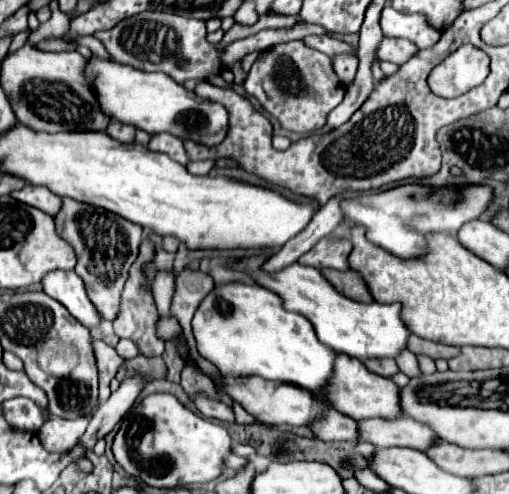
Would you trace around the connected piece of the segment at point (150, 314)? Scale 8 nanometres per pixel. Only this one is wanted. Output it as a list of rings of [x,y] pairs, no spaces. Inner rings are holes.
[[[145,236],[141,246],[139,246],[139,258],[135,260],[135,264],[129,270],[129,278],[125,282],[125,288],[121,292],[121,304],[119,304],[119,314],[113,320],[113,328],[115,334],[119,338],[129,338],[133,340],[143,356],[161,356],[165,350],[165,342],[157,336],[157,322],[159,322],[159,314],[157,314],[157,306],[151,294],[151,286],[153,280],[147,278],[145,268],[149,264],[153,264],[153,256],[155,256],[155,244]]]

